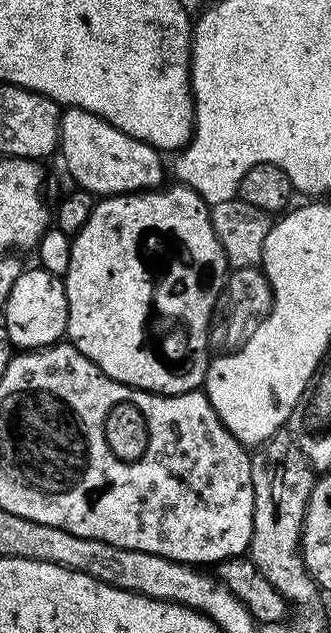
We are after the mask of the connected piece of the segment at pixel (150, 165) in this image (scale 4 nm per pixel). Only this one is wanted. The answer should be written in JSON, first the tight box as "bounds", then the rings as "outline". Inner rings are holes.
{"bounds":[58,108,166,196],"outline":[[[68,108],[61,113],[58,154],[64,157],[65,168],[76,181],[73,183],[97,196],[154,190],[166,182],[161,151],[134,136],[126,136],[126,132],[85,110]]]}

